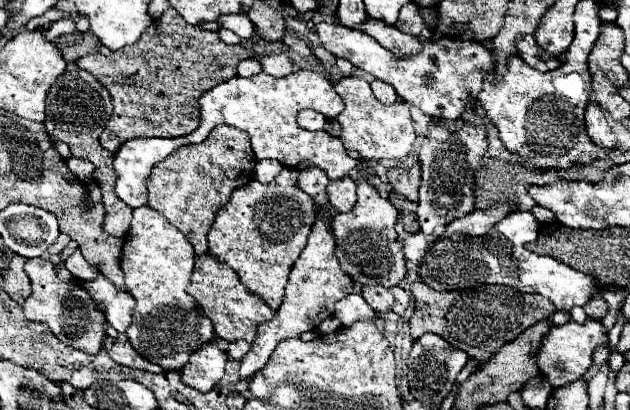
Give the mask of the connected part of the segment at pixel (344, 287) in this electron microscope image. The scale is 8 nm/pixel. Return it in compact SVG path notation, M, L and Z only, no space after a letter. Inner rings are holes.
M331 204L319 206L317 220L311 228L307 246L303 248L301 256L295 260L295 264L291 268L291 274L289 274L289 280L285 286L285 294L283 294L283 304L279 306L279 310L271 322L265 322L263 326L259 326L257 340L253 342L247 356L241 360L241 370L239 370L241 378L247 378L247 376L253 376L255 372L259 372L267 364L269 356L273 354L275 346L281 340L299 338L303 332L315 330L315 326L319 326L325 318L333 316L335 302L355 290L353 280L343 272L343 268L339 266L339 260L335 256L335 238L327 226L327 218L331 216L331 212L335 212Z

